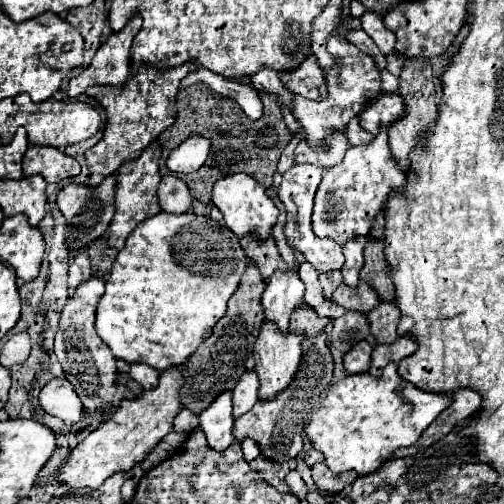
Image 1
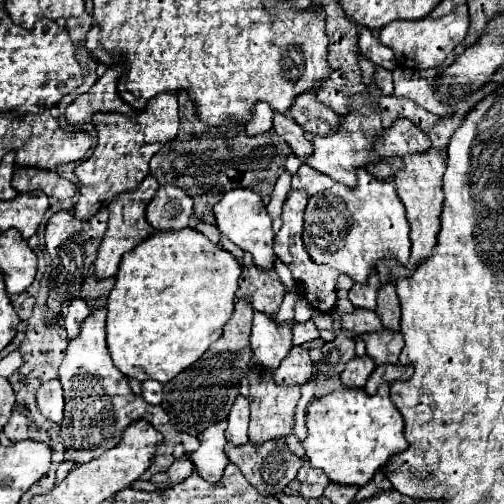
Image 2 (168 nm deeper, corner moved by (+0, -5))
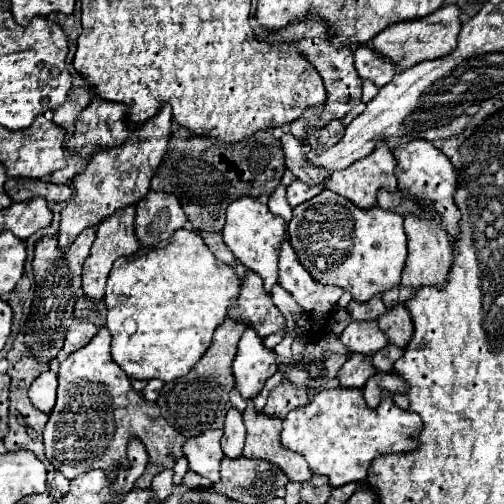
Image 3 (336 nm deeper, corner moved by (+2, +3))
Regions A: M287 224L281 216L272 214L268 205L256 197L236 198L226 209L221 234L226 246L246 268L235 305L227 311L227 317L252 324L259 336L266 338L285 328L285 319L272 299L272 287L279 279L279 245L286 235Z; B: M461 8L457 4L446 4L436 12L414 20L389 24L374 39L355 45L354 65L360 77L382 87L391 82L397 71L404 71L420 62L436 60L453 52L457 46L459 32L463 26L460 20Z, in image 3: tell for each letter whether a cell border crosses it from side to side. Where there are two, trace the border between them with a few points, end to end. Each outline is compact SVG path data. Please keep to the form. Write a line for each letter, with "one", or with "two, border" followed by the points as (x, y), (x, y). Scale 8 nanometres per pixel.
A: two, border (248, 269), (251, 269), (261, 279), (263, 287), (270, 292)
B: two, border (367, 42), (382, 54), (398, 69)

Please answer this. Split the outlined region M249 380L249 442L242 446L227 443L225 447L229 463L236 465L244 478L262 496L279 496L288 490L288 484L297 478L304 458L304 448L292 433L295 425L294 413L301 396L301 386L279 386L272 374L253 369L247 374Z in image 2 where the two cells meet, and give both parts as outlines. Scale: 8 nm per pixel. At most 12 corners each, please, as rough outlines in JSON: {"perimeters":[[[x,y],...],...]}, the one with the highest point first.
{"perimeters":[[[247,374],[248,436],[258,446],[285,441],[305,454],[292,433],[301,386],[279,386],[272,374]],[[285,441],[225,447],[262,496],[279,496],[303,463]]]}

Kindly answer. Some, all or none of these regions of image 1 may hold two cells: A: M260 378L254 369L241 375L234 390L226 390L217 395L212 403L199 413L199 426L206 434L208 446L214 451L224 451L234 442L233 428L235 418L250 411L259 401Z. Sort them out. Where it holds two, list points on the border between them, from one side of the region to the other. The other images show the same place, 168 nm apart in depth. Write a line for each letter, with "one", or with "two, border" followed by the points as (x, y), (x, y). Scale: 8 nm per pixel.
A: two, border (231, 390), (232, 413), (235, 417)

